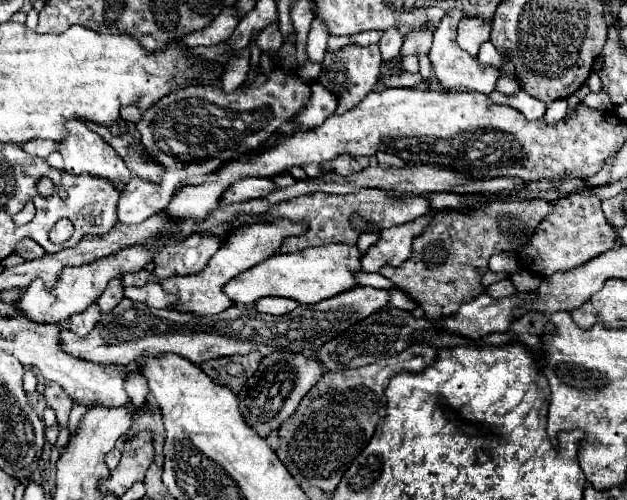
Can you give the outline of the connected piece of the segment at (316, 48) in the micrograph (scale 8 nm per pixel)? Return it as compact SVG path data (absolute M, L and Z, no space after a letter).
M313 20L311 30L309 30L309 38L307 38L307 56L313 62L321 62L325 56L325 48L327 48L327 26L321 20Z

